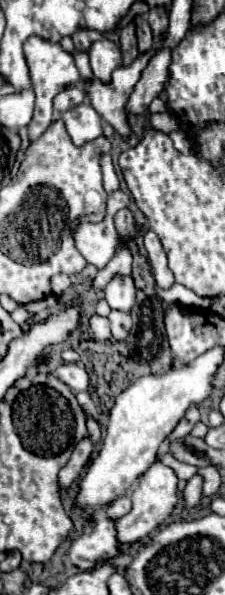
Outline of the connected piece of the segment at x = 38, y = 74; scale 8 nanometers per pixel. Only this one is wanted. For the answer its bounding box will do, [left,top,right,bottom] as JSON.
[24,36,80,140]

